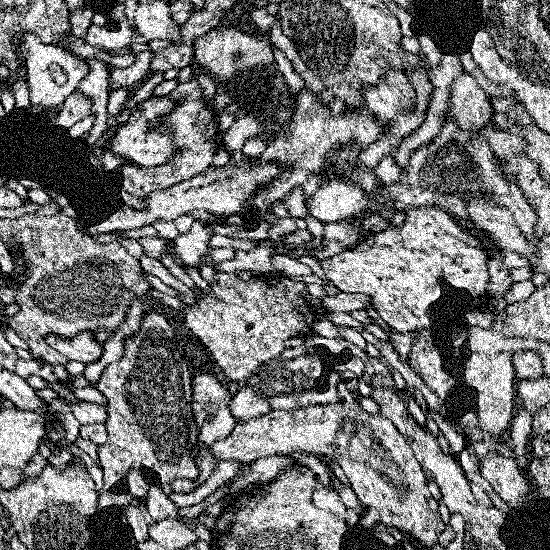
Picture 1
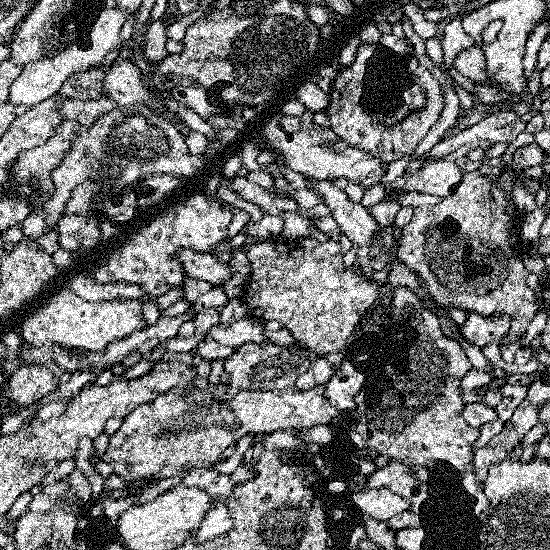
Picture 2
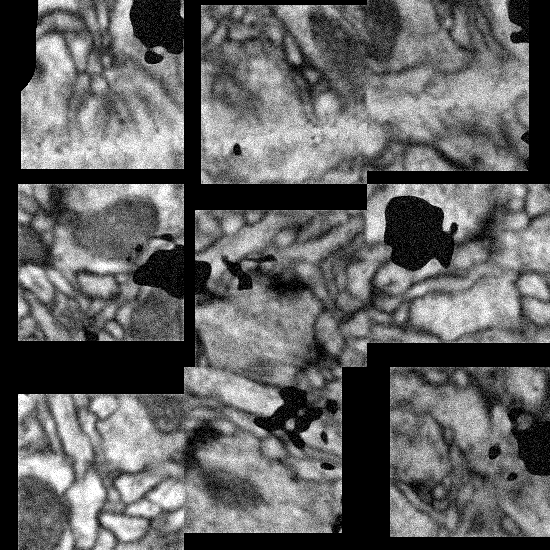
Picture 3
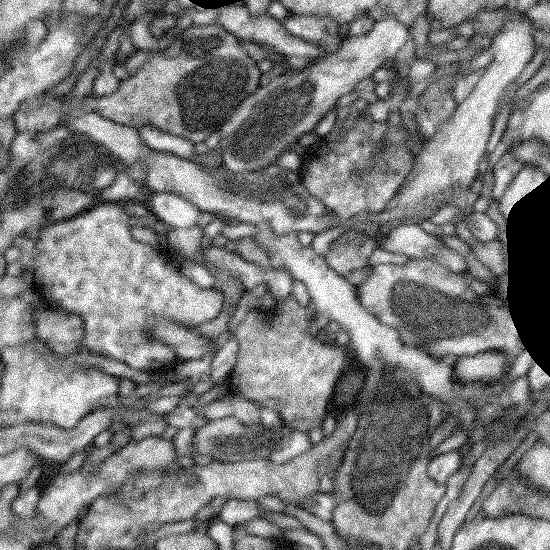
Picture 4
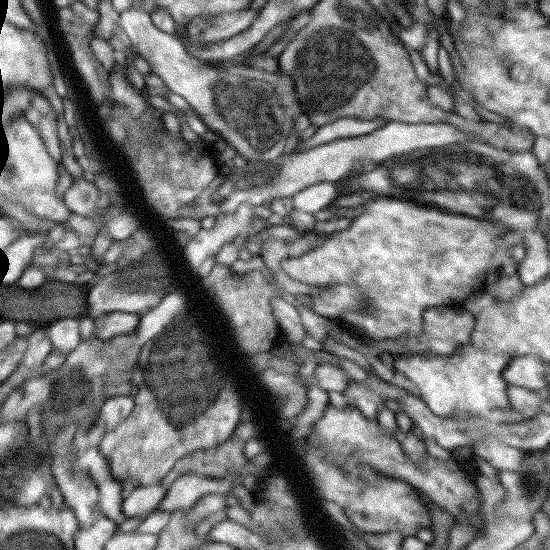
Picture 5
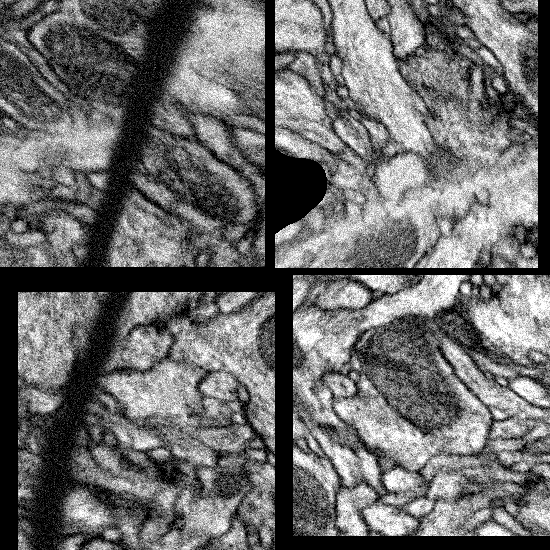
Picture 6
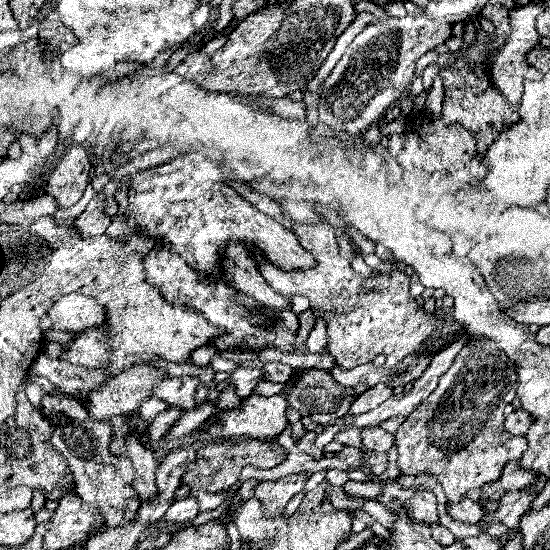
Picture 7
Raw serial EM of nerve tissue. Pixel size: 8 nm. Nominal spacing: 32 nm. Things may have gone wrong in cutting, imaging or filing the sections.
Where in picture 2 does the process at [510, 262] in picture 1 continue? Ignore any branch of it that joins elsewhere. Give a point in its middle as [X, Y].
[68, 225]

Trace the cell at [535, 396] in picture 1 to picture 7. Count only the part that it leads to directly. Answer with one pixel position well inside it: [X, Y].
[89, 350]

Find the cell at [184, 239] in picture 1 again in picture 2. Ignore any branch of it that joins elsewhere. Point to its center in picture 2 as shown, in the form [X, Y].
[354, 221]

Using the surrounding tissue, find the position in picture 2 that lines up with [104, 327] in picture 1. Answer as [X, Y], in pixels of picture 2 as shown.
[452, 302]

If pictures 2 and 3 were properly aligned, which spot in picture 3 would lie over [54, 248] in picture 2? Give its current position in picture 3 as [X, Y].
[529, 213]

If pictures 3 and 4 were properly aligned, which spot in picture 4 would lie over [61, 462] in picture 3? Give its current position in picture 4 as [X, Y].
[465, 526]

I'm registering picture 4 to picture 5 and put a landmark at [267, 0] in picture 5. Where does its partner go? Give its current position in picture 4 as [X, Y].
[273, 14]

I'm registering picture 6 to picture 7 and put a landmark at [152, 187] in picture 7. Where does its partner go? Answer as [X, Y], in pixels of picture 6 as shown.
[163, 231]

